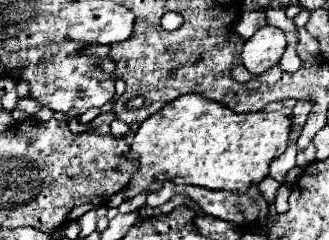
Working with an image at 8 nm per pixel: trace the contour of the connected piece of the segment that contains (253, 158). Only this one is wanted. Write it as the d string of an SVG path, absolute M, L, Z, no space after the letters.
M181 95L139 125L129 151L129 159L139 161L139 171L129 181L125 199L147 191L163 179L215 191L245 193L251 183L267 177L269 163L287 147L289 131L291 121L281 111L239 115L221 103L203 99L203 95Z

